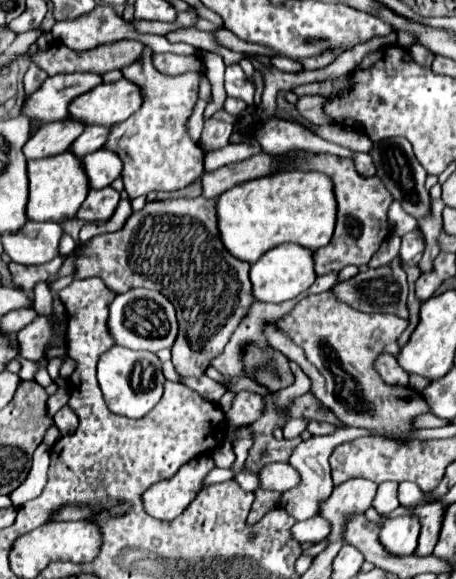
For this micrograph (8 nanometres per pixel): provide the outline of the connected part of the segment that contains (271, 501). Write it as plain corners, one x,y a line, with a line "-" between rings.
256,490
256,500
252,504
252,510
250,510
250,524
256,524
270,508
276,508
278,506
278,500
280,500
280,494
278,492
270,492
270,490

